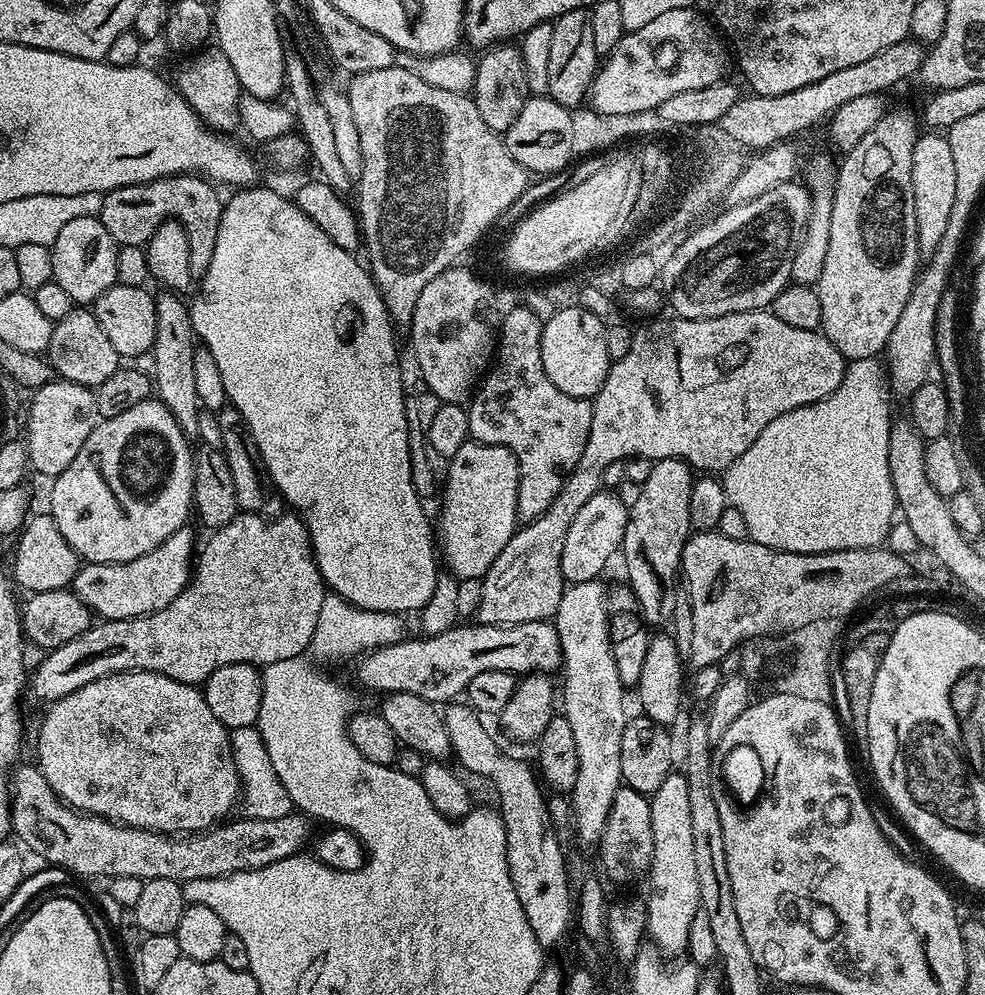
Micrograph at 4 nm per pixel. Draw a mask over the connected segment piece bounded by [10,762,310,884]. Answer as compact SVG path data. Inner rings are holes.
M35 763L23 764L10 777L12 832L15 839L29 853L32 851L34 855L41 856L45 865L55 866L76 878L104 876L106 880L113 880L137 877L142 881L170 878L171 881L185 884L198 878L228 876L230 873L261 869L262 866L297 855L310 834L309 819L298 812L270 819L244 816L240 820L228 820L202 833L187 836L126 827L103 820L101 816L77 812L56 797Z

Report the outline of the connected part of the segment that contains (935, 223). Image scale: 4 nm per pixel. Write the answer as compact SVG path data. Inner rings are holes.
M928 130L917 135L912 155L912 189L914 190L914 214L918 222L918 246L925 253L931 252L942 240L946 231L950 210L953 208L957 175L954 174L953 152L947 135Z

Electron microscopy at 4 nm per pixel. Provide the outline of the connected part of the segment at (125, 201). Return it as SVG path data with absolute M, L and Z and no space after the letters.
M199 174L160 176L159 179L152 180L149 184L131 184L130 186L122 186L103 193L104 201L102 202L102 210L98 219L102 222L102 226L106 226L107 232L110 233L110 238L114 238L114 242L120 248L141 246L140 196L144 196L144 208L148 211L148 216L152 219L151 223L153 225L161 224L163 220L173 219L184 227L186 234L190 238L190 270L193 277L203 278L210 266L210 258L214 258L214 242L218 242L218 226L224 213L225 201L222 196L220 200L220 196L216 191L218 191L217 185Z

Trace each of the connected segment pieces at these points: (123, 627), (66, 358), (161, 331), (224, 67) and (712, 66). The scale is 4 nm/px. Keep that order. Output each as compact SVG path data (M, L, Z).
M245 512L236 515L227 526L215 529L209 536L212 537L209 538L208 545L205 548L203 545L199 549L198 563L190 577L188 587L182 590L182 594L178 594L178 598L174 598L174 602L170 602L170 606L162 606L162 610L138 618L100 620L93 623L92 627L87 628L82 634L78 634L78 638L70 638L70 642L51 649L41 659L40 665L31 673L30 696L32 692L34 699L44 700L43 702L61 700L66 694L74 694L74 690L82 690L82 686L86 686L86 682L94 682L94 678L106 678L110 674L119 672L157 672L166 678L174 678L178 682L200 686L203 685L206 678L210 678L210 674L214 674L214 670L218 670L222 666L231 664L263 666L274 662L286 662L286 658L304 656L312 646L314 626L318 626L318 610L322 610L326 585L316 565L316 559L312 557L312 540L308 536L303 520L295 514L281 514L275 518L265 518Z
M84 306L72 307L66 318L53 323L46 359L59 379L93 390L99 388L102 382L106 382L106 378L110 378L110 374L114 374L122 366L122 357L106 338L98 318L92 310Z
M167 290L156 296L156 325L150 359L150 375L154 381L154 392L161 404L174 414L178 426L185 436L196 438L199 434L198 416L201 410L198 389L194 387L194 354L198 347L196 332L192 329L192 313L189 305L180 301L179 295Z
M206 46L185 55L181 60L172 77L176 90L186 98L187 104L205 125L216 132L233 133L240 123L242 89L229 58L218 46Z
M695 7L666 10L646 26L625 34L596 69L590 108L606 115L650 111L682 90L702 90L702 86L721 83L727 77L728 60L730 64L729 45L715 23L703 11L696 11Z

